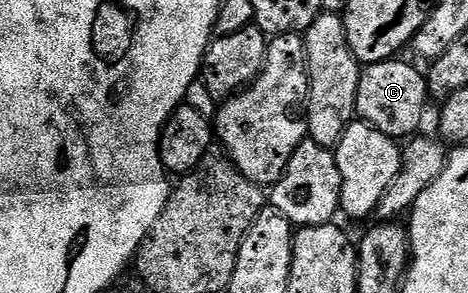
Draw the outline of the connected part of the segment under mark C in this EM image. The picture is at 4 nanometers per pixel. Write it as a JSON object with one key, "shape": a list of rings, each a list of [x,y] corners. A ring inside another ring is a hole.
{"shape":[[[404,59],[368,65],[359,74],[355,113],[377,131],[396,139],[407,139],[423,121],[423,108],[429,102],[427,78]]]}

